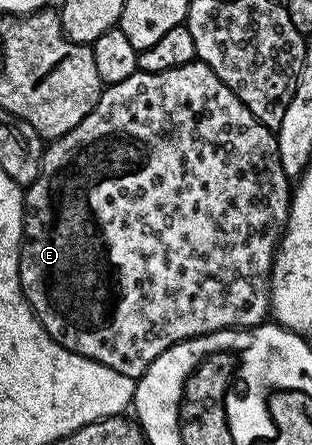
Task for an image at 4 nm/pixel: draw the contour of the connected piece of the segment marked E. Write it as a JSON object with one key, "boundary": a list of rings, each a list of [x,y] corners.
{"boundary":[[[194,60],[183,64],[179,68],[171,68],[167,72],[155,72],[147,74],[138,72],[132,74],[127,80],[123,80],[114,86],[106,85],[101,91],[101,99],[95,104],[95,108],[88,114],[82,122],[69,134],[62,138],[54,138],[44,147],[41,155],[41,174],[24,191],[25,199],[25,232],[21,239],[21,263],[19,272],[21,273],[21,287],[25,293],[25,299],[29,306],[36,312],[49,335],[56,338],[57,343],[65,346],[84,358],[95,360],[107,368],[115,368],[115,372],[123,372],[123,376],[131,376],[134,380],[145,373],[146,368],[153,363],[163,352],[167,352],[175,344],[186,342],[188,338],[198,338],[204,334],[213,334],[216,330],[231,330],[234,328],[248,328],[260,326],[266,321],[271,310],[271,271],[275,251],[281,241],[281,236],[285,228],[285,222],[289,218],[289,204],[291,201],[291,178],[286,174],[281,163],[281,154],[277,151],[277,135],[274,131],[268,130],[256,116],[219,80],[212,68],[200,60]]]}

